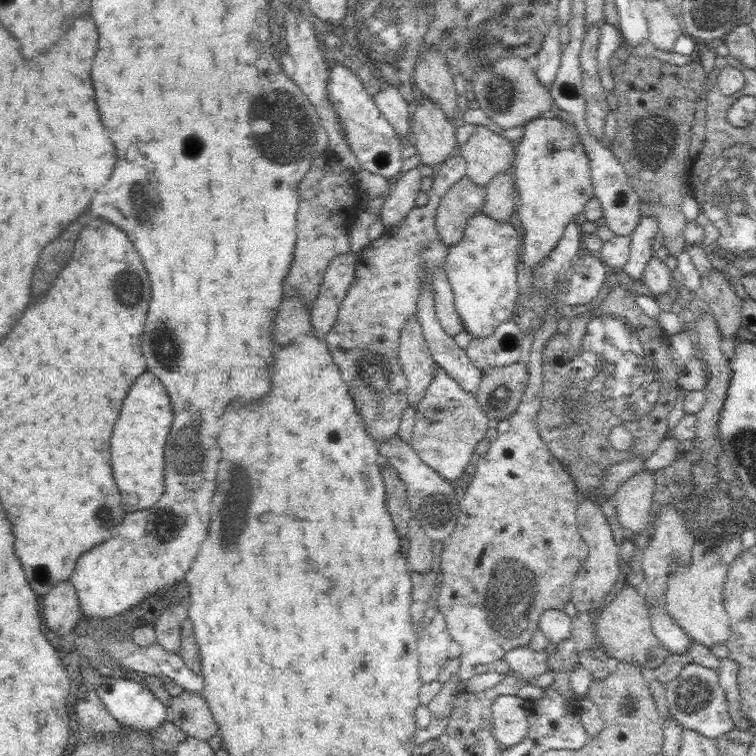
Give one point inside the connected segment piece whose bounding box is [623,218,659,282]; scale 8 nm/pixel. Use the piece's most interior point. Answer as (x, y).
(640, 252)

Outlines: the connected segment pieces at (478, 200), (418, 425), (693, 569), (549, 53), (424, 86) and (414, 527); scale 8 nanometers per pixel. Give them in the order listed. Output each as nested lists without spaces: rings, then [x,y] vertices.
[[[467,176],[447,188],[447,194],[441,198],[439,208],[435,210],[435,226],[439,238],[451,246],[463,238],[467,220],[483,212],[485,190],[473,184]]]
[[[437,366],[431,386],[425,390],[425,398],[421,400],[419,408],[415,408],[415,424],[409,444],[425,464],[451,482],[463,476],[463,468],[469,464],[475,444],[485,438],[489,426],[493,426],[493,422],[477,404],[475,394],[465,392],[445,374],[441,366]]]
[[[707,550],[707,558],[689,566],[679,566],[673,558],[673,564],[669,566],[667,576],[667,590],[665,590],[665,610],[667,616],[685,632],[685,636],[701,644],[707,650],[713,650],[713,646],[725,644],[729,640],[729,622],[725,614],[725,598],[723,598],[723,586],[727,578],[727,566],[721,564],[719,552]]]
[[[553,22],[541,42],[539,52],[537,52],[537,68],[533,72],[537,74],[537,78],[545,90],[551,88],[551,84],[555,82],[555,76],[557,76],[557,70],[561,64],[563,50],[559,48],[559,40],[563,34],[565,34],[565,30]]]
[[[437,46],[421,48],[421,56],[415,62],[415,86],[421,94],[433,100],[447,116],[451,124],[459,124],[459,108],[455,102],[453,76],[447,66],[447,58]]]
[[[411,518],[409,520],[409,534],[407,534],[407,540],[409,540],[409,552],[407,552],[407,564],[409,564],[409,570],[413,572],[429,572],[433,570],[431,568],[431,560],[433,560],[433,540],[429,540],[429,536],[423,532],[421,524],[417,518]]]

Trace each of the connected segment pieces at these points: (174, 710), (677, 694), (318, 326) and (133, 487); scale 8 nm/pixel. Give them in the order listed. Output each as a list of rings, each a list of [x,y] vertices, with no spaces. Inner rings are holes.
[[[183,690],[179,696],[169,700],[169,710],[169,720],[181,728],[187,738],[207,742],[217,734],[217,722],[213,720],[213,714],[201,694]]]
[[[687,664],[675,680],[665,684],[665,698],[667,698],[671,716],[683,726],[683,730],[689,728],[711,740],[717,740],[735,728],[731,714],[729,714],[729,704],[725,700],[725,694],[719,688],[717,670],[709,670],[709,668],[703,668],[697,664]]]
[[[343,254],[343,256],[335,256],[331,260],[331,264],[325,270],[323,282],[319,286],[319,294],[313,302],[313,306],[309,308],[311,314],[311,326],[313,326],[313,334],[317,338],[325,338],[327,332],[333,328],[341,302],[345,298],[345,294],[349,292],[349,286],[355,278],[355,266],[357,266],[357,254]]]
[[[145,372],[129,388],[119,418],[111,434],[111,468],[121,494],[121,502],[129,512],[141,510],[157,502],[163,492],[163,442],[171,426],[171,404],[159,380]]]

